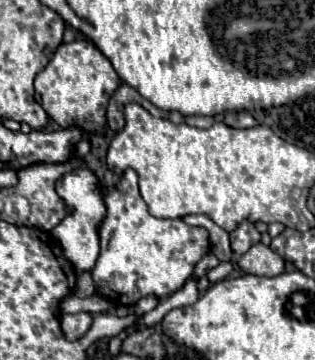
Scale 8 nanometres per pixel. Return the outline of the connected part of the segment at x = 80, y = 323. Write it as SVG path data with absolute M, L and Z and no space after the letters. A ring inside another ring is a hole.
M89 312L61 316L61 328L63 328L63 334L67 340L79 340L91 328L91 322L93 322L93 318Z

